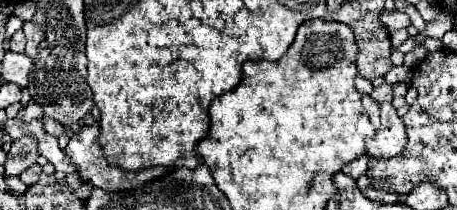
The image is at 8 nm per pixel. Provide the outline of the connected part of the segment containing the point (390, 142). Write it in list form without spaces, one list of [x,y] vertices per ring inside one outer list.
[[[380,103],[380,129],[368,141],[366,151],[372,157],[396,157],[406,145],[406,129],[392,103]]]

